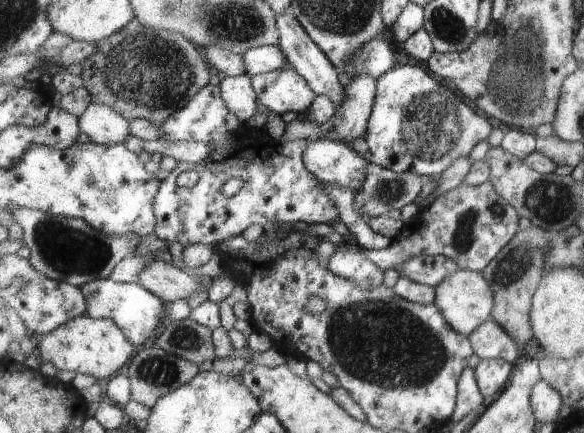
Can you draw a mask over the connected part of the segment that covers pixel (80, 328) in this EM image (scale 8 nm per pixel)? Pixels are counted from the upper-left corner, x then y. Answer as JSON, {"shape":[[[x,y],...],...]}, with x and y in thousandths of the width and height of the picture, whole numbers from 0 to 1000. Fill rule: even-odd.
{"shape":[[[146,725],[140,732],[120,739],[82,774],[72,776],[65,794],[72,836],[87,836],[98,852],[120,855],[144,866],[156,866],[175,880],[188,878],[200,859],[211,857],[223,827],[231,818],[231,799],[211,760],[190,737],[164,737]]]}

